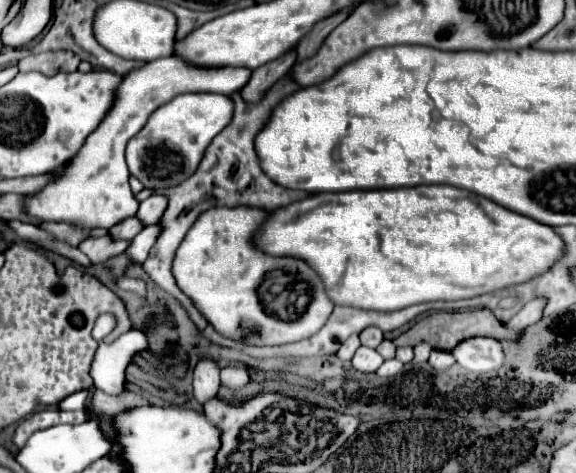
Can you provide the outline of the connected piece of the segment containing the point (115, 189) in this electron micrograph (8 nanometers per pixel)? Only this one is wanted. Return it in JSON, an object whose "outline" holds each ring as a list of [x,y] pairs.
{"outline":[[[178,55],[164,57],[158,61],[150,61],[144,67],[130,71],[124,75],[118,97],[106,119],[100,127],[86,139],[80,153],[70,163],[70,171],[58,179],[58,183],[50,183],[46,191],[32,195],[26,199],[26,211],[42,221],[68,221],[82,223],[82,227],[106,227],[110,229],[118,221],[136,215],[138,201],[134,199],[128,185],[128,165],[124,159],[124,151],[128,141],[146,125],[148,117],[164,103],[174,99],[180,93],[222,93],[232,95],[240,91],[250,81],[252,71],[246,67],[198,67]]]}

